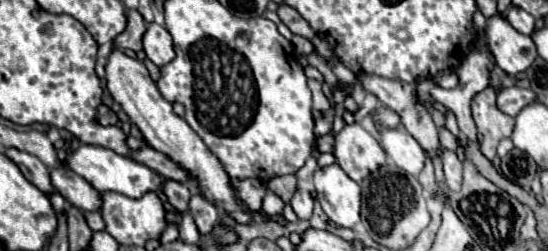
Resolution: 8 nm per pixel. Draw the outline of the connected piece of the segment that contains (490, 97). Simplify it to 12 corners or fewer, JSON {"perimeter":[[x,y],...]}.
{"perimeter":[[490,87],[472,101],[472,117],[490,161],[514,119],[496,107]]}

